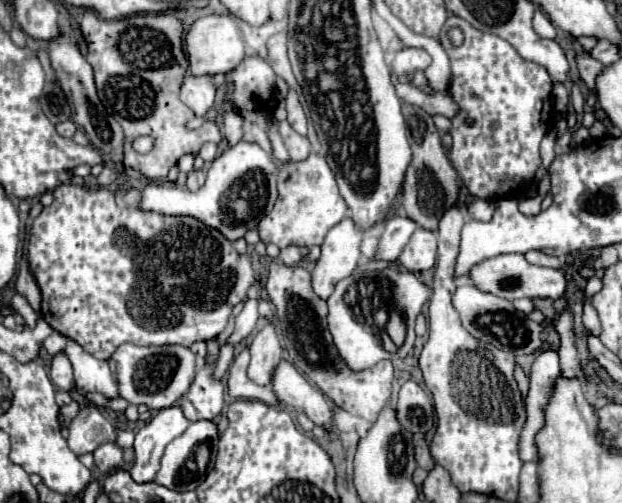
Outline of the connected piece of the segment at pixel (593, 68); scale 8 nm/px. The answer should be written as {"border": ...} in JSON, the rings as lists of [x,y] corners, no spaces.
{"border":[[[581,53],[577,57],[577,67],[579,67],[579,75],[581,75],[583,83],[587,85],[587,89],[595,89],[595,79],[603,71],[605,65],[595,61],[589,53]]]}

